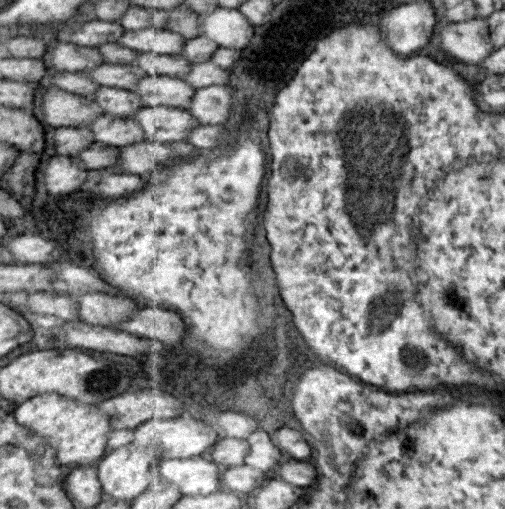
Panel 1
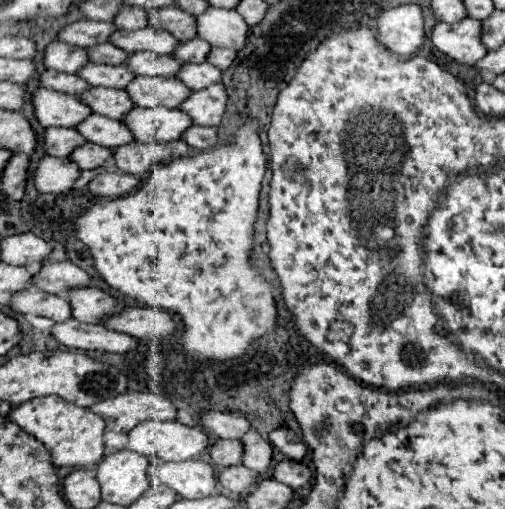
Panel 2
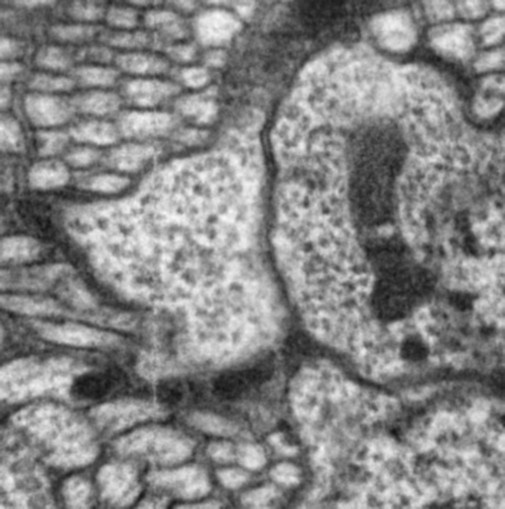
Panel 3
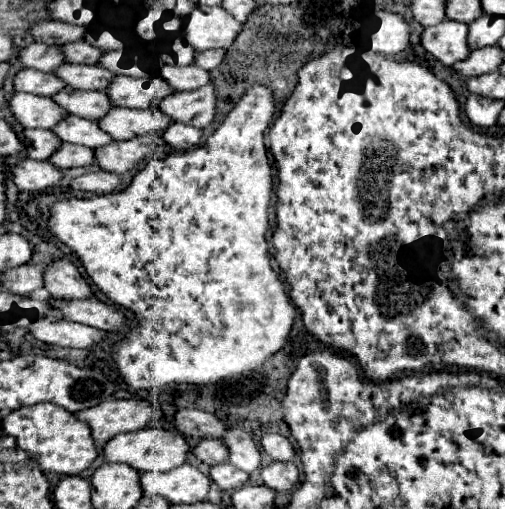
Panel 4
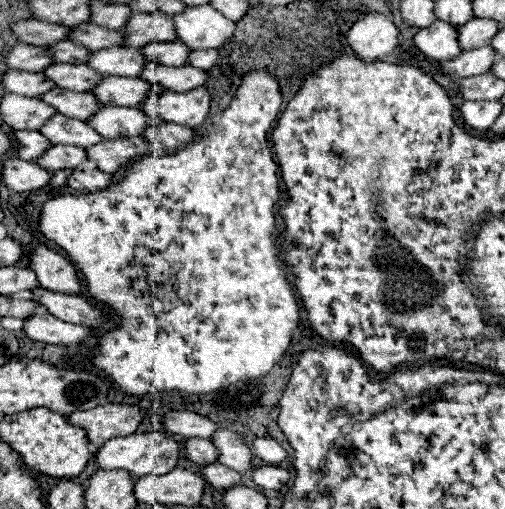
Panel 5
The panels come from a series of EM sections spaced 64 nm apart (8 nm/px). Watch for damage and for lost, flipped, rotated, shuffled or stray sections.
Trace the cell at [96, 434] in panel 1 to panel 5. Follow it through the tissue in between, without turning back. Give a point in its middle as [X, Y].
[49, 445]

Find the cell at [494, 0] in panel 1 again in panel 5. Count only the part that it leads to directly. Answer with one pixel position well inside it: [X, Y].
[455, 9]

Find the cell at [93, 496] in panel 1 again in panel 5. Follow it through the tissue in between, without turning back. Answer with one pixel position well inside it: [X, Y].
[66, 501]

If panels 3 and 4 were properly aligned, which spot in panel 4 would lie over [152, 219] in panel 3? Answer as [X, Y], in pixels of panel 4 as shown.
[152, 219]

